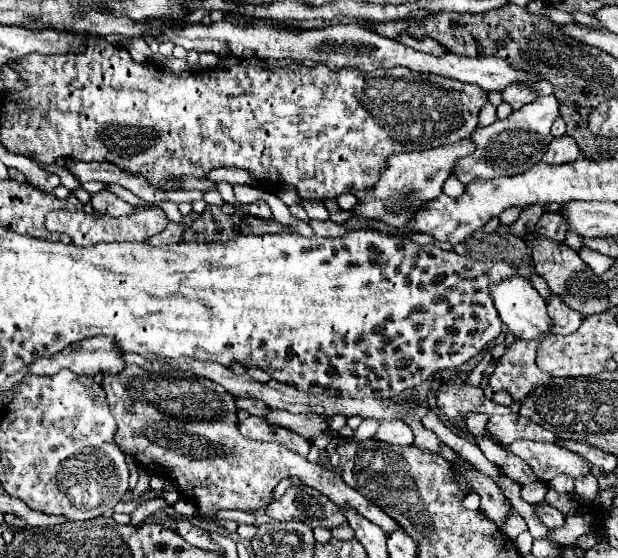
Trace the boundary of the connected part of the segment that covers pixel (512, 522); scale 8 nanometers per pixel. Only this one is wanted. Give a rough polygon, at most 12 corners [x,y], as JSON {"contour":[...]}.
{"contour":[[508,501],[506,519],[500,527],[504,535],[516,539],[528,529],[526,521]]}

